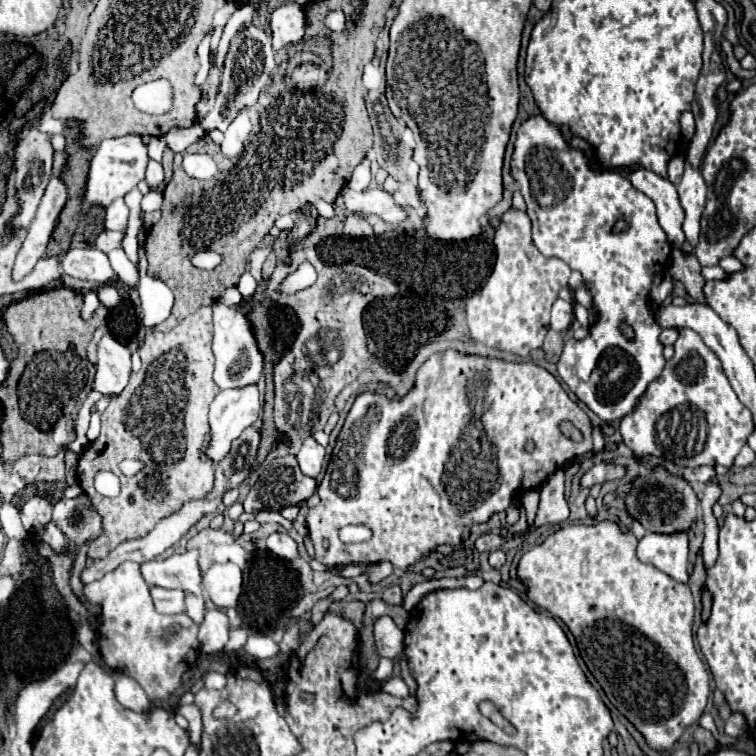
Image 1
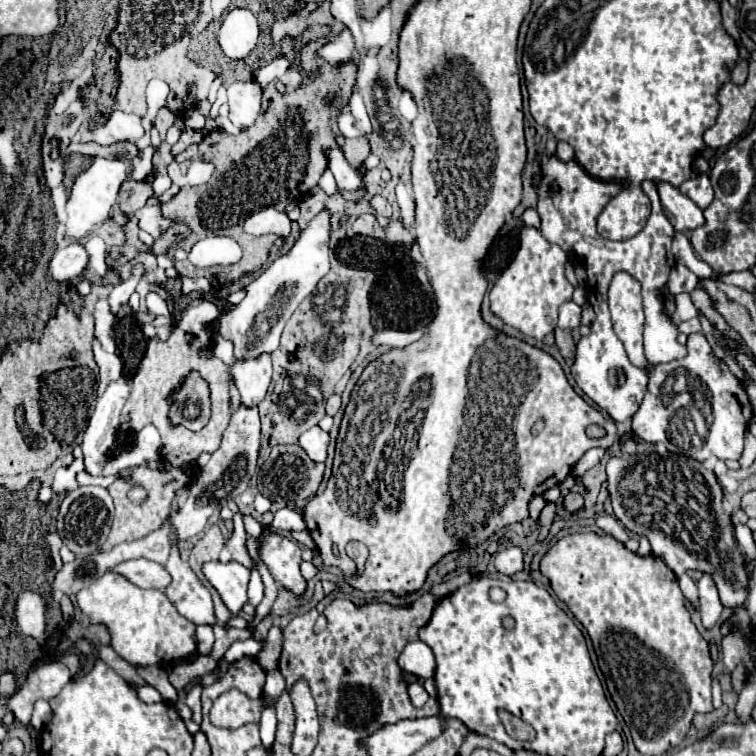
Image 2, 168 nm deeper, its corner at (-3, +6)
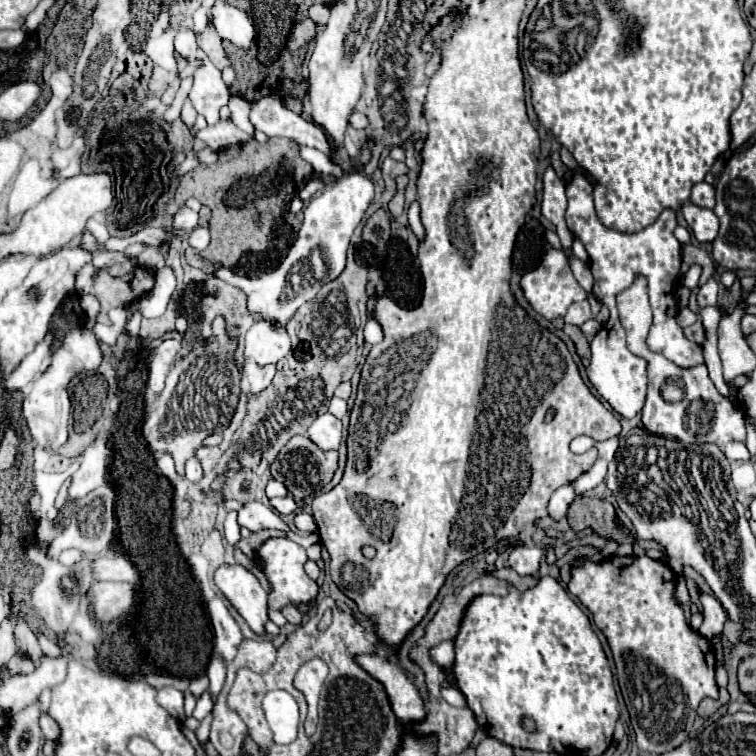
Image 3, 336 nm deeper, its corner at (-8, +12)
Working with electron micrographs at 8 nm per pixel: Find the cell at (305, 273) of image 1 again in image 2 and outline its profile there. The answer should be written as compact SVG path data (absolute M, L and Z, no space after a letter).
M321 212L301 232L295 246L281 258L277 258L259 278L247 284L247 296L229 310L219 314L219 334L233 344L235 358L257 358L257 354L275 352L285 322L329 272L329 214Z

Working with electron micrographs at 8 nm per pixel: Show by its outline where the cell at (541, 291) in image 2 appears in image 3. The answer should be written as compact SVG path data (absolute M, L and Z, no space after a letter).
M550 248L546 252L542 264L536 270L532 270L532 272L522 276L522 288L524 288L526 300L532 304L532 308L538 314L542 314L546 320L554 320L558 316L564 316L570 304L586 300L586 292L576 282L574 274L572 274L572 270L568 266L566 256L560 250L554 250L554 248Z

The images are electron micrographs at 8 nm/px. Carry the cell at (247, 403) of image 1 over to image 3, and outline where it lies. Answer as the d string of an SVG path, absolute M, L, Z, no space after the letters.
M256 320L246 332L244 356L252 356L260 366L278 362L290 352L290 336L284 324L274 324L274 320Z

